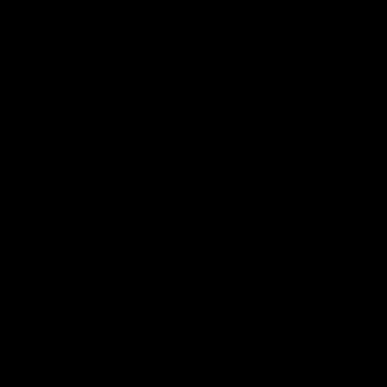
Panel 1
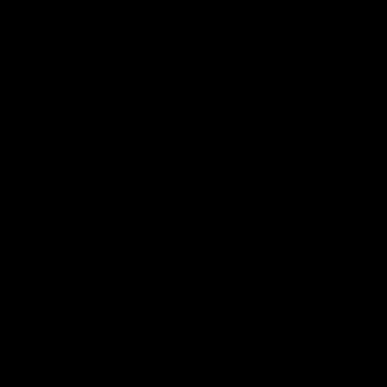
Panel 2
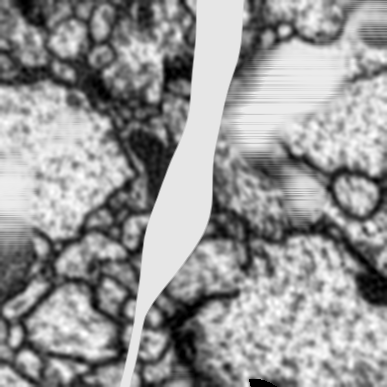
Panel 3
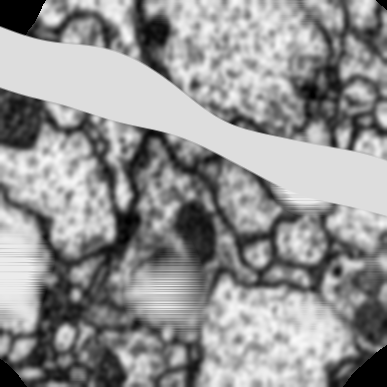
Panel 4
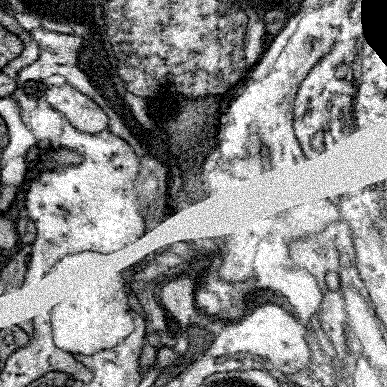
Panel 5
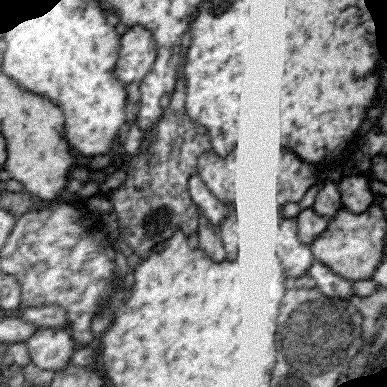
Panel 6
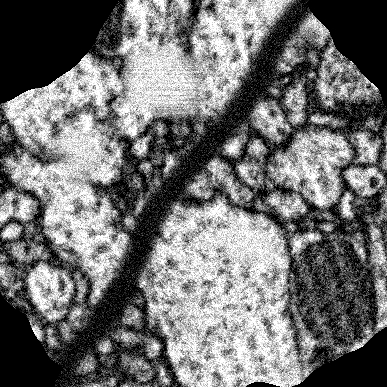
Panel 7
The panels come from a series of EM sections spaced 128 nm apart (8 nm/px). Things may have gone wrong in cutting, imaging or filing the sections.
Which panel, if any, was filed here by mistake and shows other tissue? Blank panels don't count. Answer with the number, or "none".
5

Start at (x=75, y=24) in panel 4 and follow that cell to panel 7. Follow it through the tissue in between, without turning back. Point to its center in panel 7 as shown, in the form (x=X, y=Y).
(x=131, y=112)

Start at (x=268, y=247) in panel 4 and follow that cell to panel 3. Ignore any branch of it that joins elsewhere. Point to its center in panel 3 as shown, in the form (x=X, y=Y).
(x=135, y=225)

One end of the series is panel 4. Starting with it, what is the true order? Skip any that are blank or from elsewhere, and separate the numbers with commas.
4, 3, 6, 7

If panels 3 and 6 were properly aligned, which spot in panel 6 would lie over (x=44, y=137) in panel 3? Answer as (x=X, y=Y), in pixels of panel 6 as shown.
(x=163, y=354)

